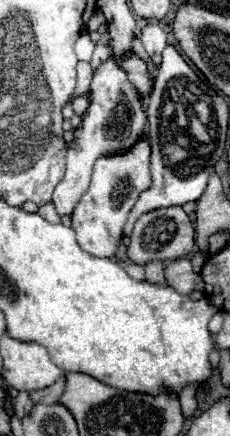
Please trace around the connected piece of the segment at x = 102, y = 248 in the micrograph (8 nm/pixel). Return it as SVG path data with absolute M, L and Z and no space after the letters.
M146 138L140 140L132 150L128 150L122 156L106 156L96 160L92 184L70 216L76 240L84 252L98 258L114 258L122 240L122 228L128 220L128 214L136 204L140 192L150 186L148 164L150 164L150 144Z

